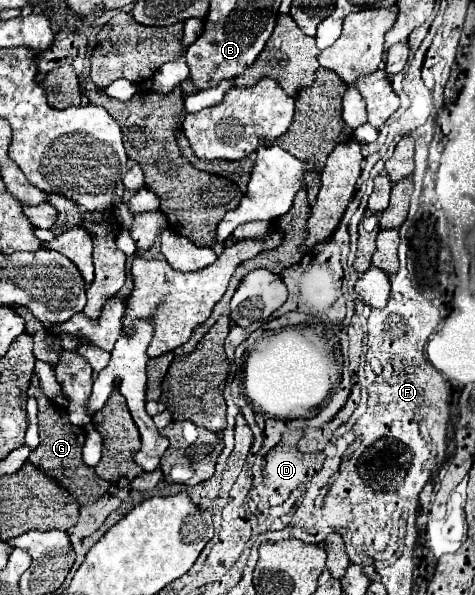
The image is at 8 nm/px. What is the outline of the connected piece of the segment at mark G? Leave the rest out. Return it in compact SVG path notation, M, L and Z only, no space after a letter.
M32 376L32 382L30 382L30 388L28 388L28 396L36 398L38 400L38 424L40 424L40 444L36 450L32 450L30 454L30 462L40 468L46 476L54 478L60 486L64 486L76 500L80 506L90 506L94 504L96 500L100 500L108 490L110 490L110 484L104 482L96 472L94 468L86 466L82 462L82 446L84 446L84 430L82 428L76 428L68 422L68 412L64 408L58 408L54 406L38 388L38 378Z

